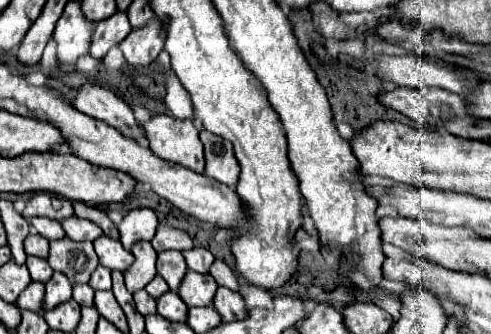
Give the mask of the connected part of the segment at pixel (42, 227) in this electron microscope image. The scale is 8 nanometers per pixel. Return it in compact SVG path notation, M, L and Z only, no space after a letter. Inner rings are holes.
M35 217L31 219L31 227L35 227L35 231L39 235L43 235L45 239L53 241L53 239L63 239L65 237L65 231L61 227L59 221L53 221L53 219L45 219L45 217Z

